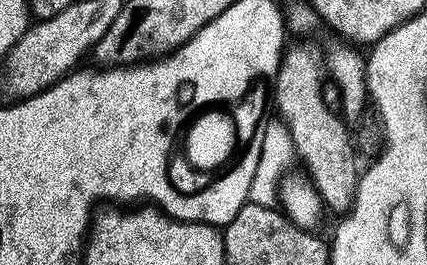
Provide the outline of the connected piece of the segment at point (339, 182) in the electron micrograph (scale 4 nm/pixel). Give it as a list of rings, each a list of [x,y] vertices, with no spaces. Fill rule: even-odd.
[[[288,45],[273,83],[273,102],[279,105],[278,117],[291,134],[296,155],[307,165],[310,181],[322,198],[322,205],[328,211],[331,209],[335,216],[342,216],[355,204],[361,166],[355,163],[356,145],[352,131],[349,128],[347,131],[348,123],[326,106],[320,94],[320,83],[315,83],[315,78],[324,77],[324,74],[321,54],[313,47]]]

